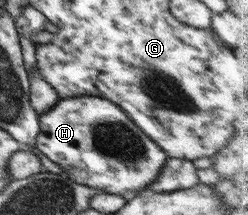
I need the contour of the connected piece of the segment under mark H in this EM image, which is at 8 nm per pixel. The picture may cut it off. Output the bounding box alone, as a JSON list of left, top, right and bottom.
[36,95,169,199]

